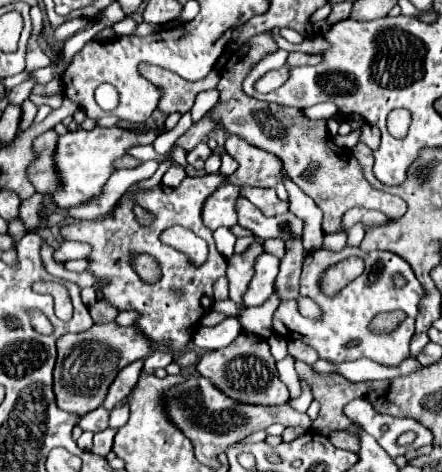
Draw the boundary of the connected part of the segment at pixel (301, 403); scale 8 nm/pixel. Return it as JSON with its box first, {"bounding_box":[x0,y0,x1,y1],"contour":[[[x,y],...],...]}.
{"bounding_box":[289,380,313,412],"contour":[[[301,380],[301,388],[303,388],[303,394],[301,394],[297,400],[289,400],[289,404],[291,404],[291,406],[297,410],[297,412],[305,412],[305,410],[309,408],[311,400],[313,400],[311,386],[309,386],[305,380]]]}

